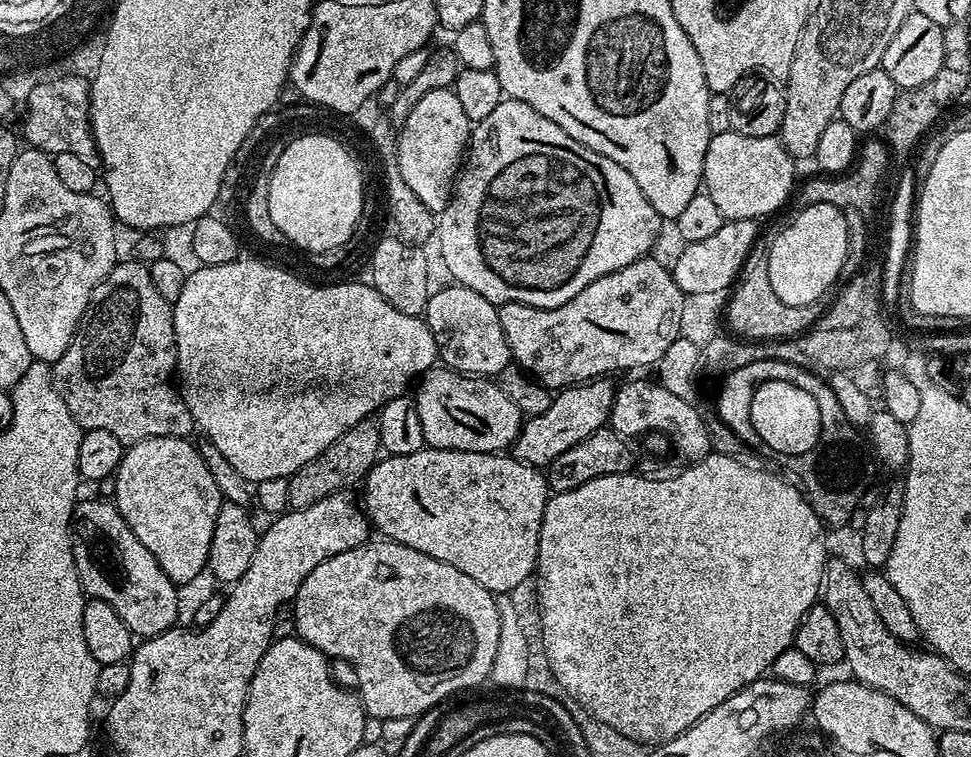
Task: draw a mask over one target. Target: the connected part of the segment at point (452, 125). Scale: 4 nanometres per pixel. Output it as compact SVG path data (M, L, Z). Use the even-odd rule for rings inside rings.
M451 87L426 94L410 112L406 124L398 132L397 162L400 177L418 194L418 202L434 214L443 212L452 201L458 173L466 159L470 143L470 121Z

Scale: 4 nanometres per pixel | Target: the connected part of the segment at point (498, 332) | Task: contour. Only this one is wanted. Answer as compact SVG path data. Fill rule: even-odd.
M463 286L440 288L431 293L423 312L430 334L434 334L436 351L443 367L469 376L496 378L508 364L513 363L512 351L502 330L497 305L482 294Z

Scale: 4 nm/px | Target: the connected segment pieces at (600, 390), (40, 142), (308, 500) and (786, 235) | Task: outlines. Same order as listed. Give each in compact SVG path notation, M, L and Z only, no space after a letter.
M597 378L557 391L548 410L529 416L521 423L520 432L510 449L511 455L524 464L544 470L551 460L558 458L558 454L566 454L570 446L605 427L612 414L612 404L616 401L616 388L610 381L608 378Z
M60 76L57 80L44 80L41 84L36 84L28 92L28 101L24 104L24 136L22 132L22 140L27 147L37 148L43 152L48 153L49 156L54 157L58 154L78 154L78 158L88 160L97 155L96 139L92 133L92 89L87 79L83 80L80 76Z
M369 418L350 426L350 430L346 430L334 443L326 446L326 450L322 450L318 458L306 462L306 466L302 466L293 476L288 477L289 509L314 506L314 502L322 502L322 498L348 490L351 484L359 485L381 456L380 426L375 419Z
M828 204L810 206L797 211L793 216L793 220L776 237L771 237L768 245L770 286L774 286L774 294L778 294L778 298L782 298L786 306L806 306L823 301L824 291L840 280L842 264L847 258L846 218L838 206Z

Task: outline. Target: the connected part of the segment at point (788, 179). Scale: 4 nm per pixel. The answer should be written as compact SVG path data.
M730 131L708 141L702 188L714 198L714 206L718 206L725 220L759 221L760 216L768 216L789 203L797 183L795 167L792 155L776 136L750 138Z

